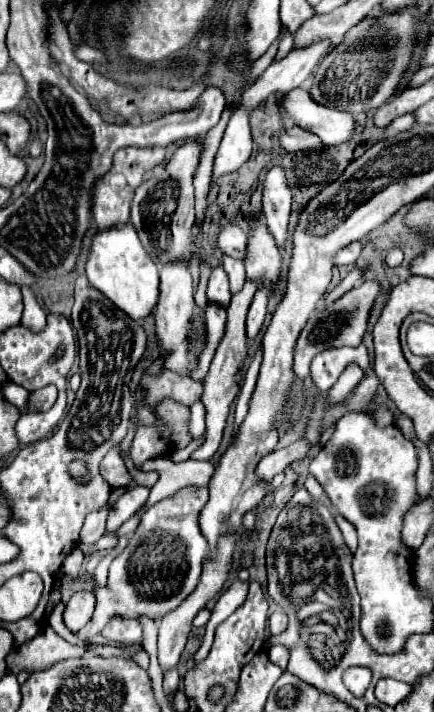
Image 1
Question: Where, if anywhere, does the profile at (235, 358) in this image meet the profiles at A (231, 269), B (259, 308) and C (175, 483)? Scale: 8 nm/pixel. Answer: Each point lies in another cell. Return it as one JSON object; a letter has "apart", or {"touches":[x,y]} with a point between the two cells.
{"A":{"touches":[240,289]},"B":{"touches":[246,315]},"C":{"touches":[199,460]}}

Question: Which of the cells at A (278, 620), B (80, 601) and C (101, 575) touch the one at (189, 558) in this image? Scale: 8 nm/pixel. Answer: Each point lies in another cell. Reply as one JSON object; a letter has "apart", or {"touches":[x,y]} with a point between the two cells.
{"A":"apart","B":{"touches":[92,615]},"C":{"touches":[111,562]}}

